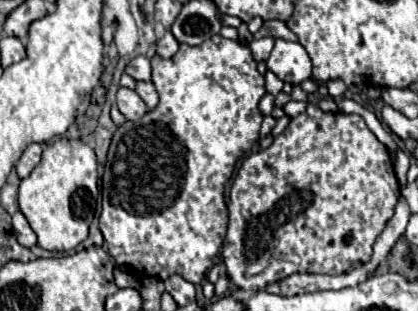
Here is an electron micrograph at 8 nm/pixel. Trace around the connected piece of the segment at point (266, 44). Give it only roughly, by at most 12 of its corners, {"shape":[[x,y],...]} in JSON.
{"shape":[[265,36],[249,44],[257,62],[267,60],[275,38]]}

